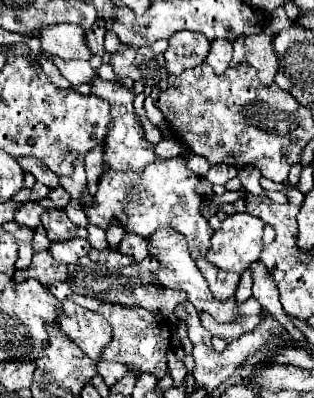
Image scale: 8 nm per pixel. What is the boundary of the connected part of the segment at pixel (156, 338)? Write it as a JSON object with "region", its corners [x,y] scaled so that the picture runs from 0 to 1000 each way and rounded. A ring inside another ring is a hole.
{"region":[[[236,739],[236,759],[331,789],[331,799],[357,819],[357,854],[338,864],[325,879],[325,905],[357,905],[357,910],[389,910],[420,925],[420,940],[484,940],[503,955],[516,955],[535,940],[535,915],[529,915],[529,874],[541,869],[541,814],[535,804],[459,779],[459,774],[408,774],[408,769],[376,769],[376,764],[344,764],[325,754],[293,754]]]}

